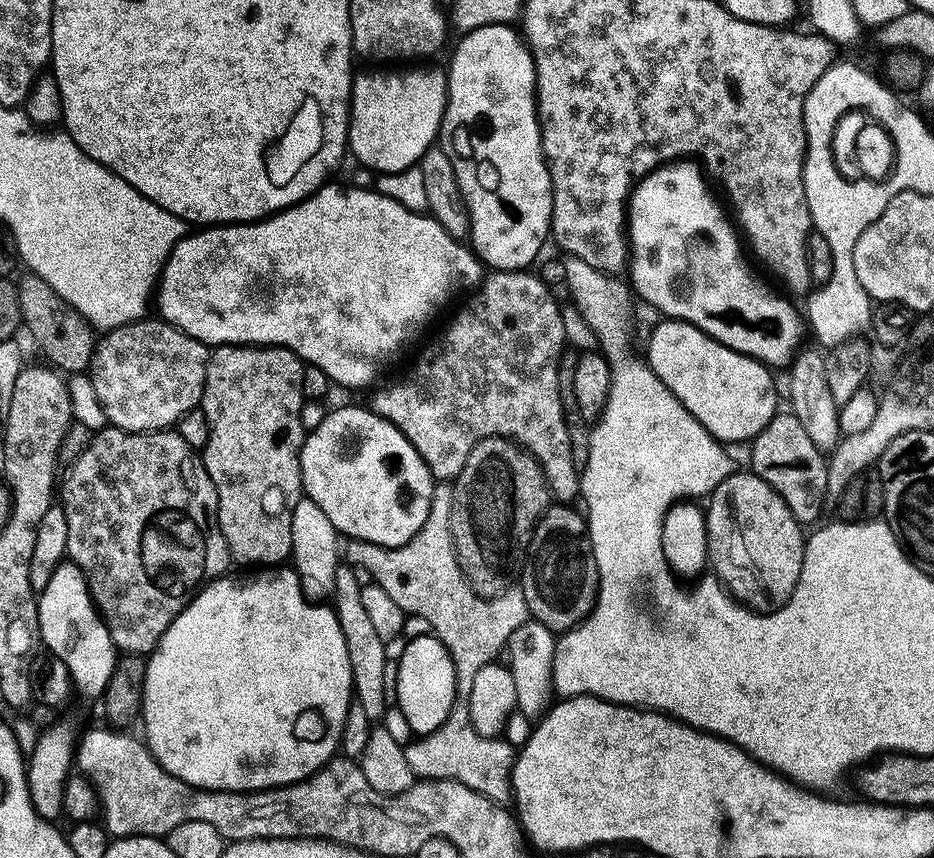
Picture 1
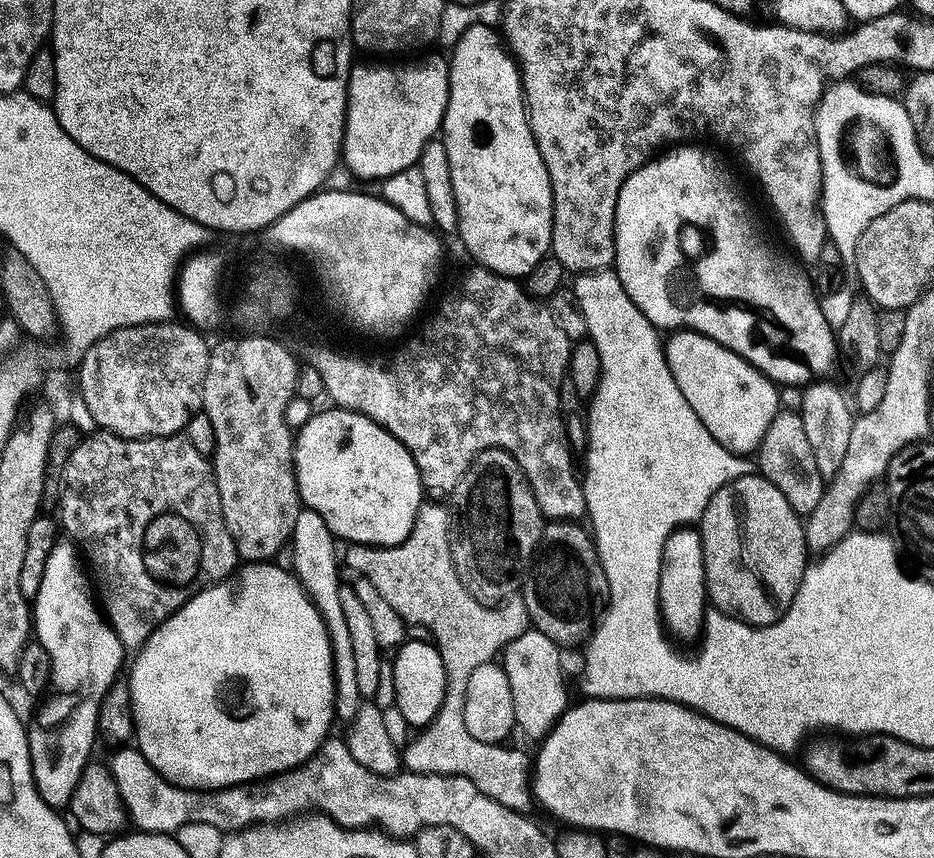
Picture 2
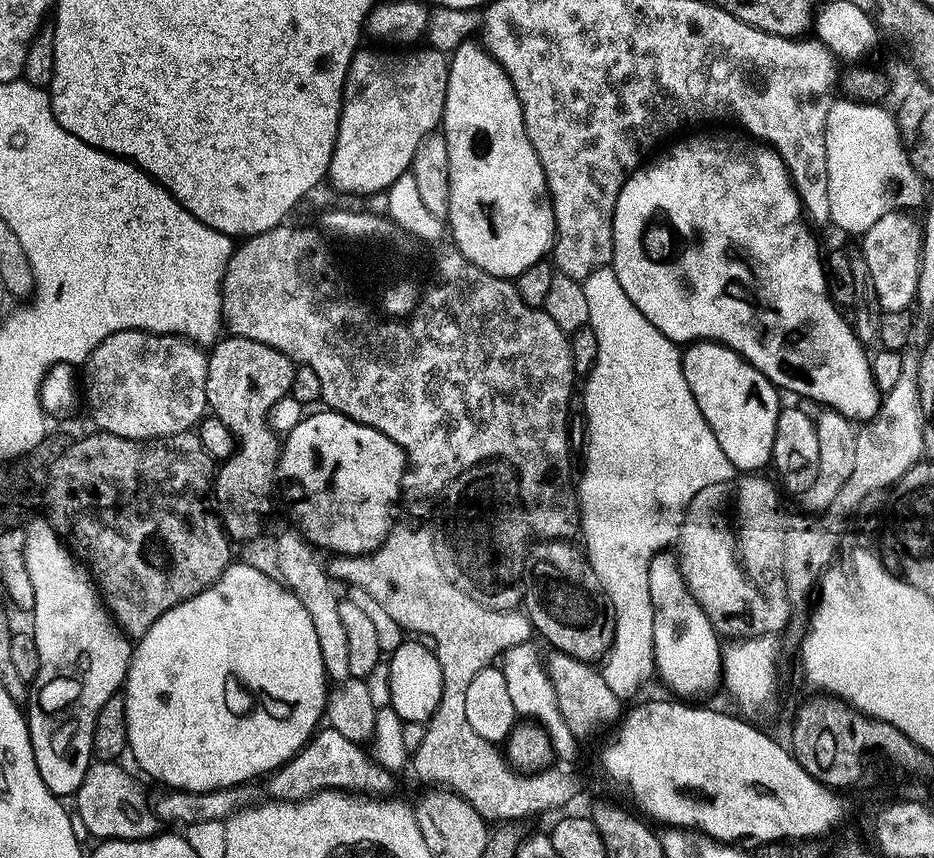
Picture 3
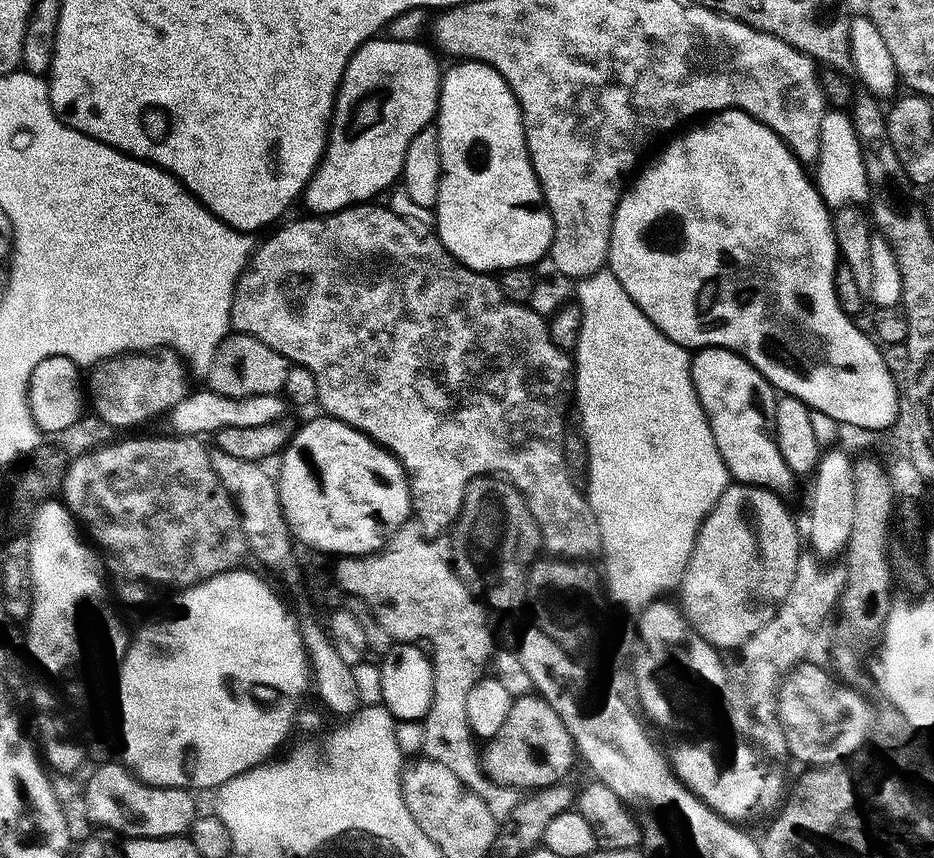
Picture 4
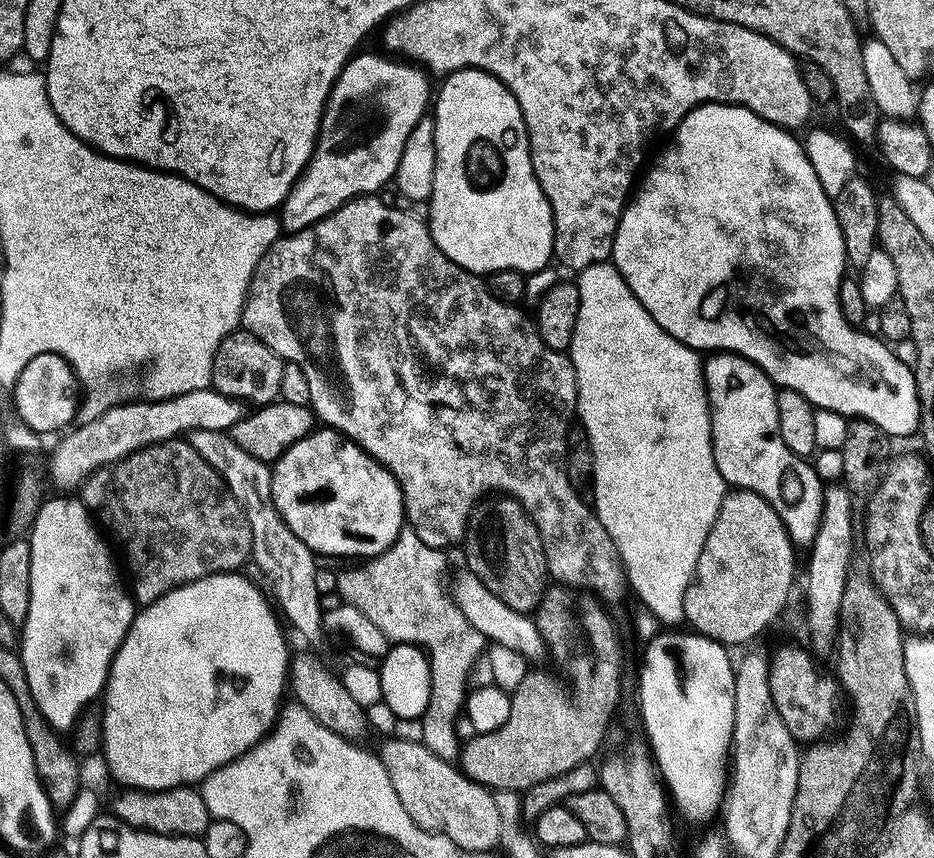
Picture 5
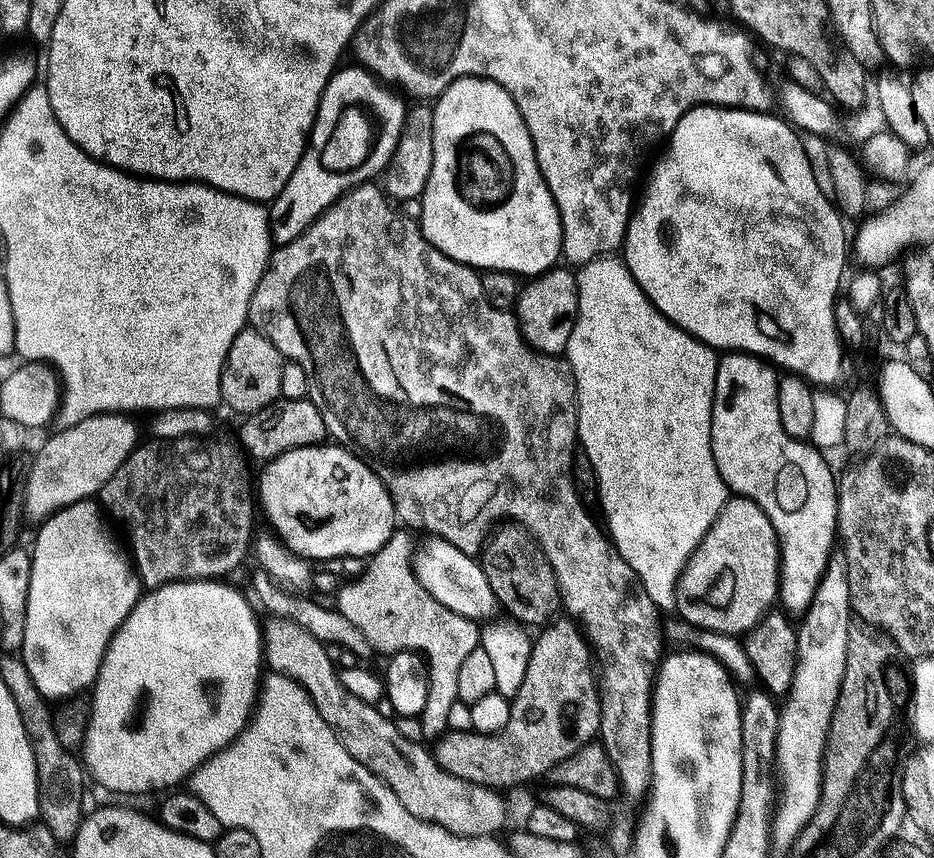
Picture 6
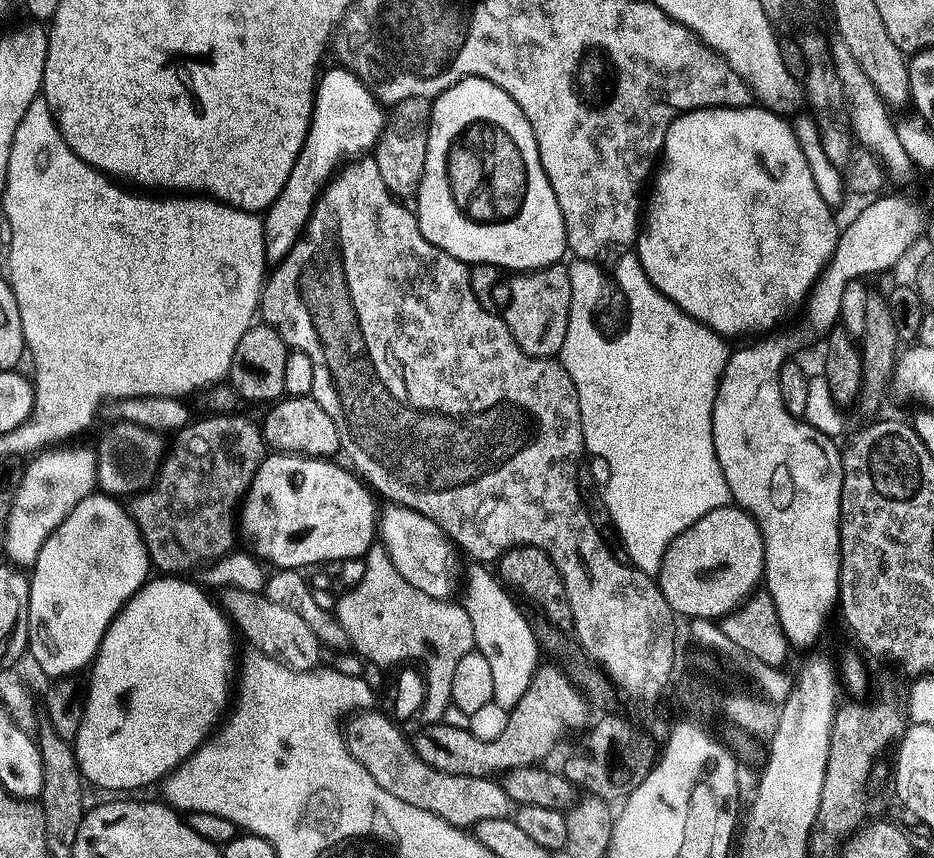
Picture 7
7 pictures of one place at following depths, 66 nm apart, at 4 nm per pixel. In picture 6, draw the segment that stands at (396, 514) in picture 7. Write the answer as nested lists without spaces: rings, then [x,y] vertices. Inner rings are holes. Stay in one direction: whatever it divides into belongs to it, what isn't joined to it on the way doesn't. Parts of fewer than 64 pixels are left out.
[[[432,538],[427,542],[429,544],[414,556],[416,577],[421,586],[442,606],[446,606],[446,610],[473,622],[491,621],[495,617],[492,615],[498,612],[498,605],[494,590],[490,590],[490,582],[486,582],[483,563],[462,554],[462,550],[445,540]]]

